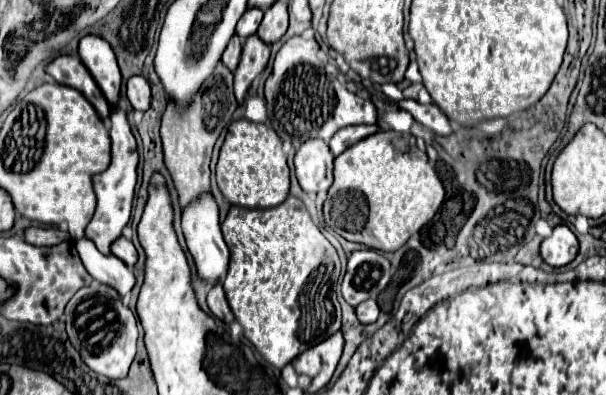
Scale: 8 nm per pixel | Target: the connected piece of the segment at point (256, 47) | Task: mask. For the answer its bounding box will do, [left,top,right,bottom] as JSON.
[234,34,270,104]

